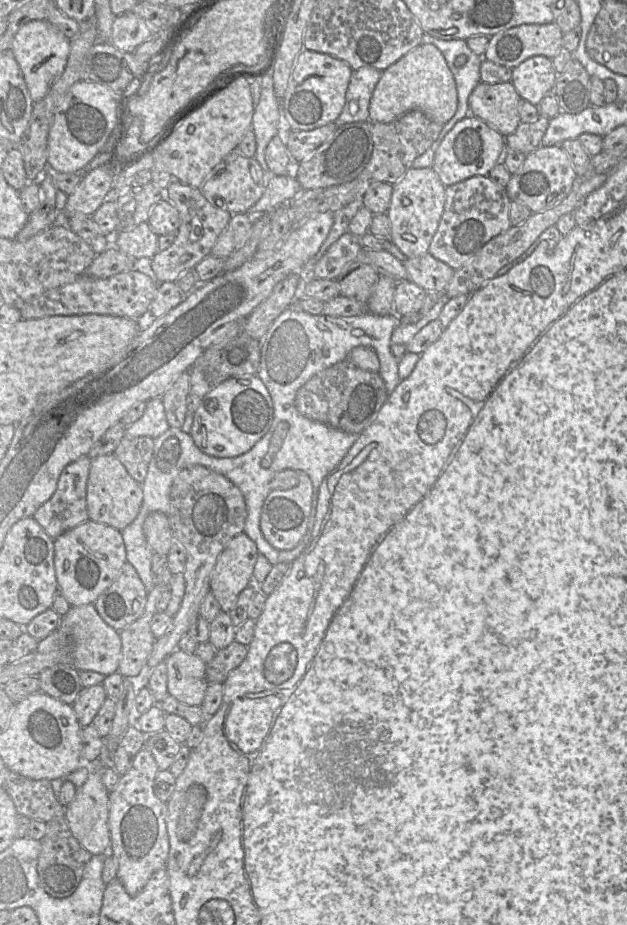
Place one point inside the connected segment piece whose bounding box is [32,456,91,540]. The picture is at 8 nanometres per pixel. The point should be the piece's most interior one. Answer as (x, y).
(67, 508)

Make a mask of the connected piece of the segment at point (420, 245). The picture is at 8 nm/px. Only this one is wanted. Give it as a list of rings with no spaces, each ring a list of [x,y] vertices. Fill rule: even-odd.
[[[411,167],[393,185],[393,192],[387,215],[391,222],[390,240],[408,258],[424,255],[436,233],[446,202],[446,186],[433,167]]]

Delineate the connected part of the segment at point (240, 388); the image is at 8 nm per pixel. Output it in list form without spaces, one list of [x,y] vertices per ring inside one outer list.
[[[245,374],[217,385],[202,399],[194,413],[189,434],[204,453],[218,457],[237,457],[248,452],[270,429],[273,402],[258,375]]]

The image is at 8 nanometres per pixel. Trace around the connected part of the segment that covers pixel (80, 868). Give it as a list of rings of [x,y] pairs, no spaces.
[[[65,816],[46,822],[46,834],[39,841],[41,850],[38,856],[37,872],[41,886],[52,897],[66,898],[70,896],[78,887],[92,854],[73,836]]]

